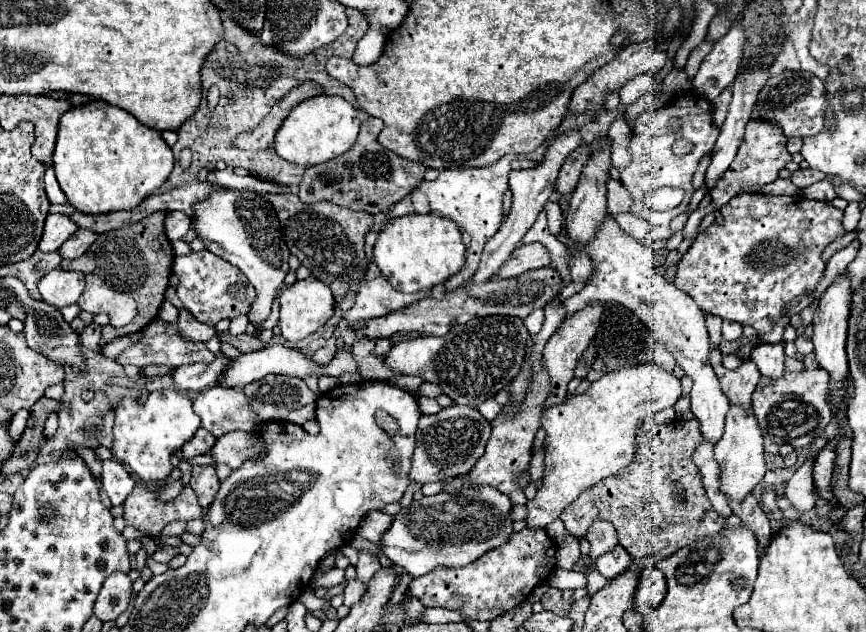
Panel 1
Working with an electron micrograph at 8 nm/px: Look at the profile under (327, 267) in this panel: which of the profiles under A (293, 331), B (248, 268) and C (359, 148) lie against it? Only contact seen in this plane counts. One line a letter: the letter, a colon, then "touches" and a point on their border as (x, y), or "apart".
A: touches (324, 283)
B: touches (279, 223)
C: touches (334, 203)

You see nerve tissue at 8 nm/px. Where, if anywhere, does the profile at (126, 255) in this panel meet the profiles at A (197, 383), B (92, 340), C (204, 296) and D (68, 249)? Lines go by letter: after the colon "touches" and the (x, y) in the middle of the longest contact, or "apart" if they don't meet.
A: apart
B: touches (101, 335)
C: touches (172, 264)
D: touches (84, 253)

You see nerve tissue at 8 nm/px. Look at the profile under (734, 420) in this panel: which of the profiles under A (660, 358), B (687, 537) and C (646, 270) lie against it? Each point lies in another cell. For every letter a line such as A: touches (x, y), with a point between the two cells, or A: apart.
A: apart
B: touches (718, 475)
C: touches (724, 424)

